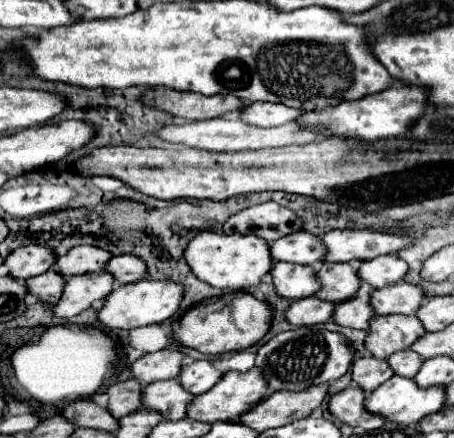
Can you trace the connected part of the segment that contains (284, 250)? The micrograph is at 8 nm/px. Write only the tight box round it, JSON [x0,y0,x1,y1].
[269,231,323,265]

